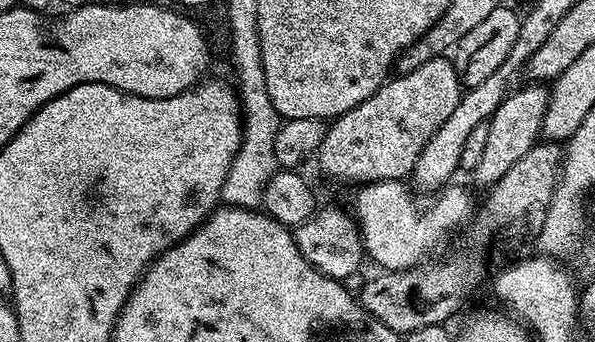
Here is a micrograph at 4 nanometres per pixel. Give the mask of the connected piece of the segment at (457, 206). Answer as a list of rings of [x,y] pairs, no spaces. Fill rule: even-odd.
[[[393,179],[368,183],[357,188],[354,195],[352,214],[358,221],[362,233],[362,245],[367,256],[387,271],[403,271],[425,263],[434,251],[454,230],[465,228],[475,210],[473,199],[462,187],[447,185],[433,196],[430,207],[418,204],[419,196],[405,182]],[[414,195],[415,196],[414,196]],[[434,251],[434,252],[433,252]]]

